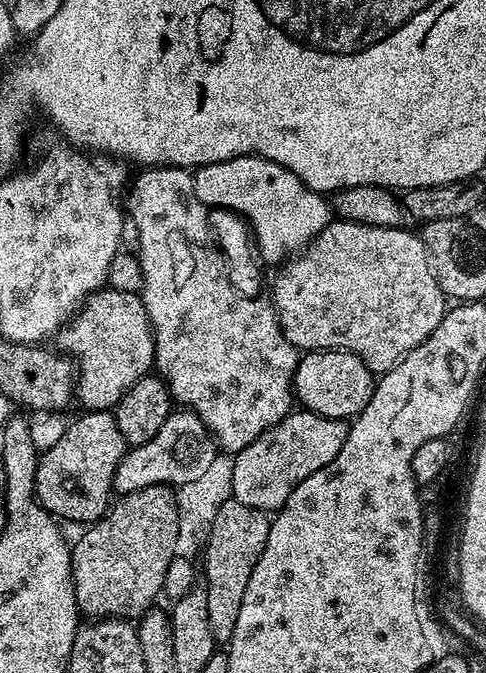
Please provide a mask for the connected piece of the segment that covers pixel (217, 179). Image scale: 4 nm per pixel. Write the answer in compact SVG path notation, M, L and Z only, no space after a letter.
M261 156L202 164L195 169L192 181L196 197L205 206L227 208L248 221L257 253L265 265L281 265L289 256L303 251L332 220L329 201L327 204L321 193L310 190L289 168Z

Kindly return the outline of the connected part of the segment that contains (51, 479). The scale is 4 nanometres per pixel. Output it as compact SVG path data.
M88 410L80 415L84 416L78 417L77 420L74 421L73 424L70 425L69 428L66 429L48 449L45 450L45 452L43 449L43 451L39 453L36 462L36 498L48 513L56 517L57 521L65 522L64 520L73 520L74 523L80 524L79 526L87 526L99 520L110 507L110 499L108 500L108 496L111 497L113 495L112 479L118 470L118 462L122 457L124 457L126 445L122 438L122 430L118 430L118 422L111 411L105 410L103 412L93 412Z

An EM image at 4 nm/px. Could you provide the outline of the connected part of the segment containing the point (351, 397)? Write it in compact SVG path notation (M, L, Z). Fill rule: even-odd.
M308 350L301 355L296 364L296 377L292 379L295 399L301 409L313 412L326 418L347 421L356 415L370 402L370 394L374 387L374 373L353 352L339 350Z

